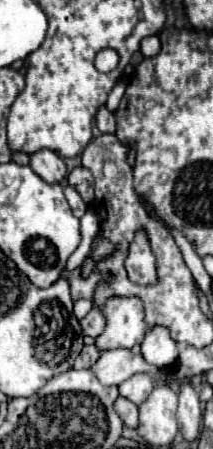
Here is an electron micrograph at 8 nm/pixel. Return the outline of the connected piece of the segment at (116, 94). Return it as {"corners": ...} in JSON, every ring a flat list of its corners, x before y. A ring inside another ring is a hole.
{"corners":[[120,81,112,91,110,91,110,95,108,95,108,99,106,99,106,107,108,107,108,111,116,111,118,109,118,103,120,103,120,99,122,99,122,95,124,95,124,89,126,89,126,83,124,81]]}

